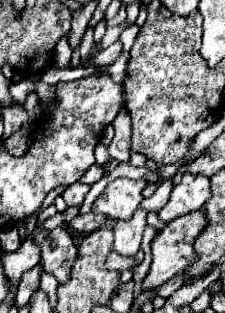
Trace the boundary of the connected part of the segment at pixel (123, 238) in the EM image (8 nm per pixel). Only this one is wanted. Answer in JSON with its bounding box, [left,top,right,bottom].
[114,207,146,257]

